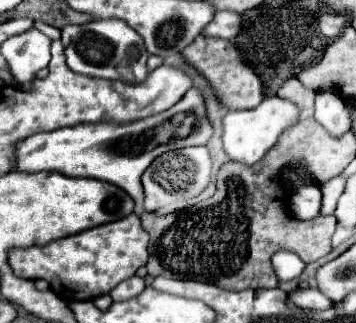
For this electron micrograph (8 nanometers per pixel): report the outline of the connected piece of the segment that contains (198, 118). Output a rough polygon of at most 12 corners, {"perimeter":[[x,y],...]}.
{"perimeter":[[200,89],[134,123],[36,133],[18,171],[118,185],[144,213],[142,173],[206,145]]}

